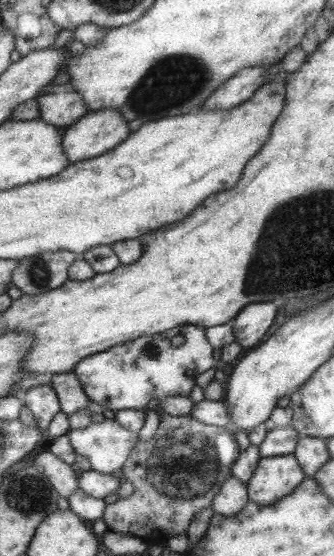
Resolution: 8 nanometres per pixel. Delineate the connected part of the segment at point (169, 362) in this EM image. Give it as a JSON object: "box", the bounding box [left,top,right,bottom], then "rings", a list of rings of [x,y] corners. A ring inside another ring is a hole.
{"box":[73,324,214,414],"rings":[[[185,324],[159,334],[143,335],[86,356],[75,365],[73,371],[89,399],[104,406],[107,414],[126,409],[146,410],[151,400],[161,401],[169,395],[189,397],[197,376],[214,366],[213,349],[204,326]],[[178,334],[185,337],[185,342],[174,346],[171,339]]]}

